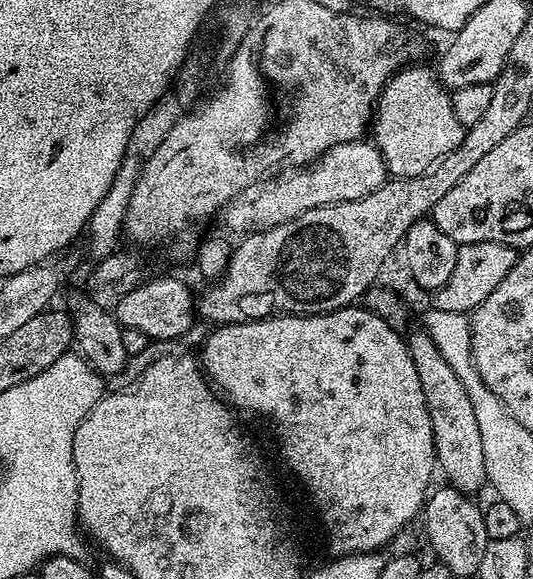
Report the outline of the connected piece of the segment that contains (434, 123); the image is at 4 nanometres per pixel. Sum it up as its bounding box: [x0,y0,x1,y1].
[373,64,465,178]

